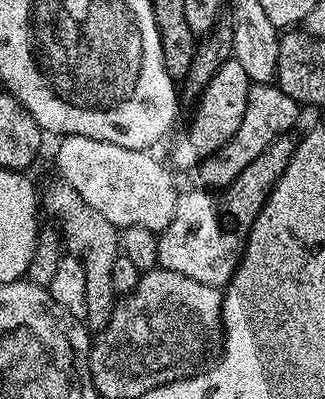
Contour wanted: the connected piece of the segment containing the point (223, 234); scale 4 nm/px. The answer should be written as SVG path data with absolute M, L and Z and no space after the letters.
M281 135L271 141L266 151L262 151L262 155L258 155L258 159L254 159L254 163L250 163L250 167L246 167L246 171L242 171L234 183L220 192L203 187L188 189L185 193L183 190L177 196L170 227L158 234L157 266L166 271L178 271L178 275L198 279L198 283L206 283L215 289L227 286L240 265L244 244L248 241L248 233L252 230L258 211L290 163L294 148L293 138L290 138Z

